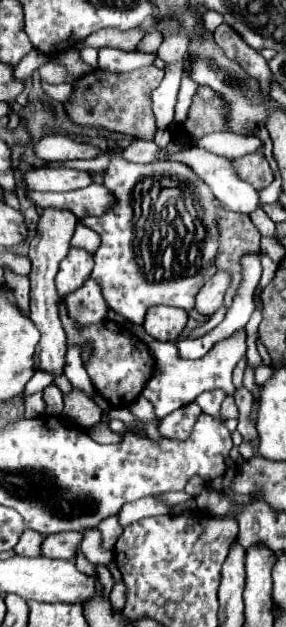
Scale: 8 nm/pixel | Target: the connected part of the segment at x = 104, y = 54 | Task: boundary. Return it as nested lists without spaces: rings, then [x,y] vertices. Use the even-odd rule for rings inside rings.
[[[103,47],[99,49],[99,69],[109,71],[109,73],[121,73],[121,71],[131,71],[141,65],[151,65],[153,63],[160,69],[165,68],[165,63],[157,58],[157,53],[125,53],[121,49],[111,49]]]

